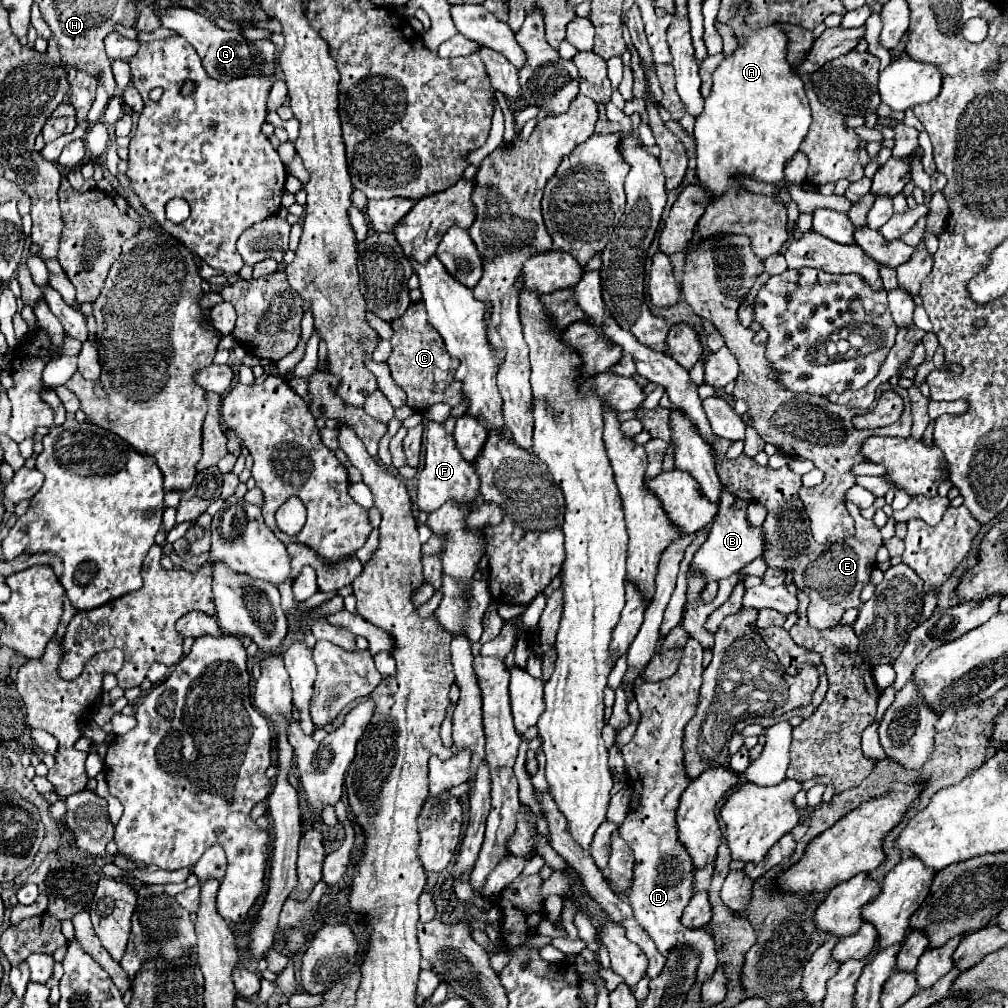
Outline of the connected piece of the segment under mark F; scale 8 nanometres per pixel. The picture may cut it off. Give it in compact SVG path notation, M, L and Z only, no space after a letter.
M430 422L426 424L426 460L424 460L424 470L418 476L418 508L424 512L434 512L438 510L446 500L456 500L456 502L472 502L478 496L480 488L480 478L474 470L472 462L466 462L456 448L454 436L446 432L444 424Z

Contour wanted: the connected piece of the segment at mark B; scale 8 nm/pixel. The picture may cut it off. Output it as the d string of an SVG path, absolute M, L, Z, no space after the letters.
M722 484L720 510L718 510L718 516L714 520L714 526L710 528L710 536L702 544L702 548L696 552L696 556L690 564L690 570L698 568L700 572L704 572L706 582L728 578L730 574L742 570L752 560L760 558L762 552L766 550L766 538L764 538L762 526L758 526L758 528L750 526L750 522L746 518L746 508L734 510L734 504L736 504L736 496L730 490L726 490L726 486Z

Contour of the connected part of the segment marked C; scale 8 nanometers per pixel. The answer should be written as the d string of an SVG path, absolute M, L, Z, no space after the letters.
M412 302L404 316L392 322L394 336L392 336L392 356L388 358L388 366L392 372L394 382L406 390L408 406L418 412L426 412L432 404L446 402L456 406L462 400L462 384L454 378L458 360L448 356L444 348L444 340L436 328L430 326L426 320L426 310L422 302Z

